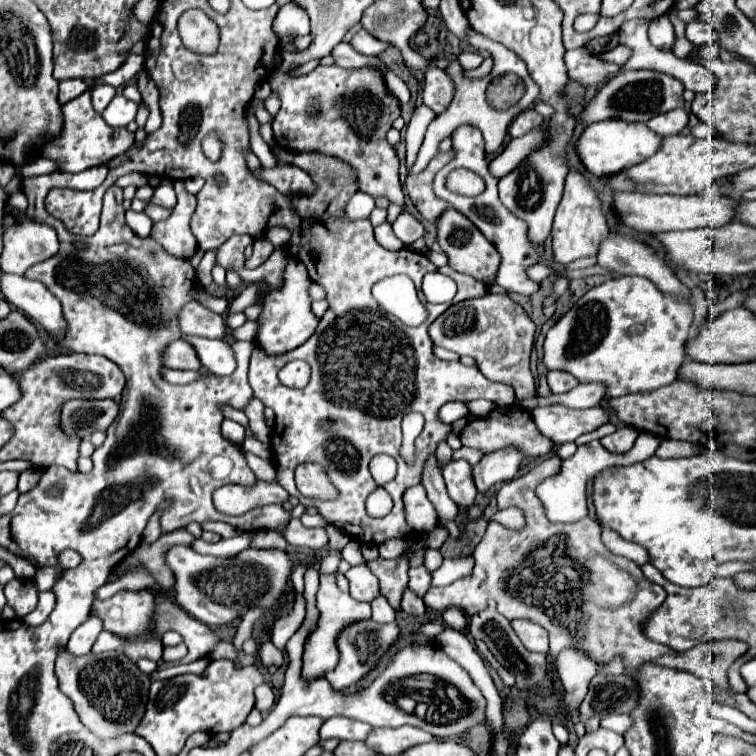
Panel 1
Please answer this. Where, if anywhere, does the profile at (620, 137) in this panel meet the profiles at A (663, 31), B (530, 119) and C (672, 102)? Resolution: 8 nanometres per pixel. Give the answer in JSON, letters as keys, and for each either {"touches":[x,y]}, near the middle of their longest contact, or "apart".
{"A":"apart","B":"apart","C":{"touches":[616,118]}}

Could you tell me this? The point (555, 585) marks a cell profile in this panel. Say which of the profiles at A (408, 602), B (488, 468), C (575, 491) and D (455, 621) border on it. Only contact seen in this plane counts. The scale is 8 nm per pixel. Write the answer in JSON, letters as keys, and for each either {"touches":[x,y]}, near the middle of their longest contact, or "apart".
{"A":{"touches":[424,604]},"B":{"touches":[508,480]},"C":{"touches":[543,505]},"D":{"touches":[459,608]}}

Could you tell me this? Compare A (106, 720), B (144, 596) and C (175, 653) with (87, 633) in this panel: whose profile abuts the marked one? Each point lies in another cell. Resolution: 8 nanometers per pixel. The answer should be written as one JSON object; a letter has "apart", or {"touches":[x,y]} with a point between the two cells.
{"A":{"touches":[75,654]},"B":{"touches":[99,617]},"C":"apart"}

